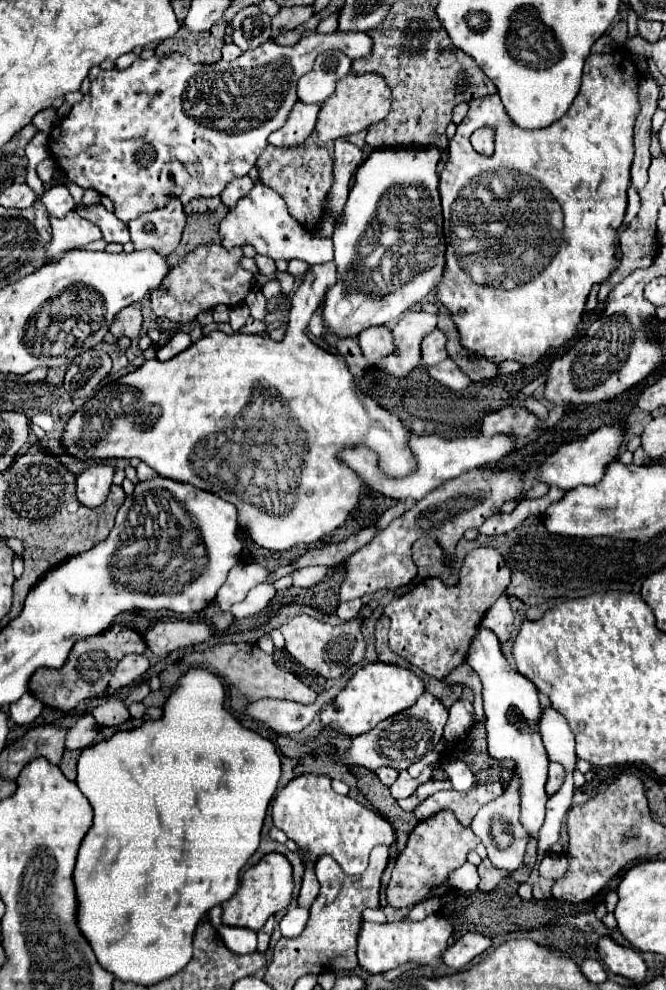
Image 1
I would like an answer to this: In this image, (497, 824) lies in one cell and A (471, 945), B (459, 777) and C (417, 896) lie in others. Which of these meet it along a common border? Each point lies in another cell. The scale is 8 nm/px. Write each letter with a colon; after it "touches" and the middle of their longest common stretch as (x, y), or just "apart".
A: apart
B: apart
C: touches (475, 834)

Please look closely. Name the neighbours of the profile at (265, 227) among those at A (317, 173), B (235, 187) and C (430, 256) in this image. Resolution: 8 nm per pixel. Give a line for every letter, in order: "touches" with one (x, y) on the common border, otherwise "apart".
A: touches (286, 206)
B: touches (241, 198)
C: touches (333, 247)

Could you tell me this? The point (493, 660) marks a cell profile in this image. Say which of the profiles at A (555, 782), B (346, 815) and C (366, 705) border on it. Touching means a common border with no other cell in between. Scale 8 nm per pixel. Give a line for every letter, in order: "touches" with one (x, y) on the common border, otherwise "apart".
A: touches (546, 781)
B: apart
C: apart

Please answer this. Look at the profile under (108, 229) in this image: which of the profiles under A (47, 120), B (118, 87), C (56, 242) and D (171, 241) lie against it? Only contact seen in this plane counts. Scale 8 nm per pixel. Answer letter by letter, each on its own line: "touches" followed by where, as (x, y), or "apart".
A: apart
B: touches (119, 218)
C: touches (91, 221)
D: touches (129, 232)

